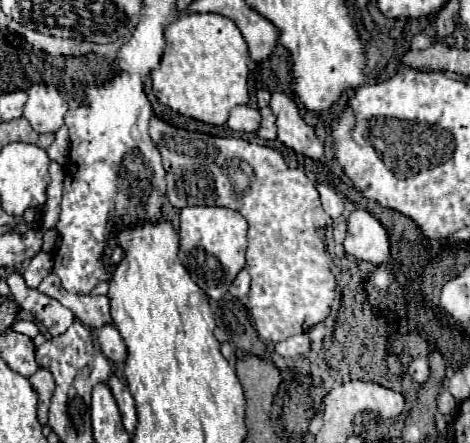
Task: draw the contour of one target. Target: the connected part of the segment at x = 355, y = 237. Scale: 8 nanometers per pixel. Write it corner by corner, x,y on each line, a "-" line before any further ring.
353,210
347,218
345,252
357,260
383,264
389,260
389,238
387,230
367,210

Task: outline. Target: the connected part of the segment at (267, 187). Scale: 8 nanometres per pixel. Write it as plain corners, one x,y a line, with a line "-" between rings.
151,118
149,134
161,152
163,168
167,170
167,198
175,208
185,206
223,206
237,210
249,224
247,232
247,262
245,268
251,274
249,314
255,320
255,328
263,342
281,342
295,334
309,332
315,324
329,316
331,302
335,298
335,278
329,270
325,244
319,230
331,224
331,218
323,212
319,192
303,170
289,168
283,156
267,146
251,144
241,138
217,138
199,132
187,132
169,126
159,118

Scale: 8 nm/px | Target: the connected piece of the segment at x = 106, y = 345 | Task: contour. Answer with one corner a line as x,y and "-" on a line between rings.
105,324
103,328
99,328
97,340
99,340
101,352
111,362
123,362
125,360
125,342
123,342
121,334
115,330
113,324

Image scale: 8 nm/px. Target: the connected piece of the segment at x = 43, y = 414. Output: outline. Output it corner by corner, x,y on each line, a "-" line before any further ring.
35,372
31,378
29,378
33,390
37,392
39,396
39,402
37,402
37,420
41,426
47,424
47,410
49,410
49,398
55,390
55,382
53,382
53,376
49,372

